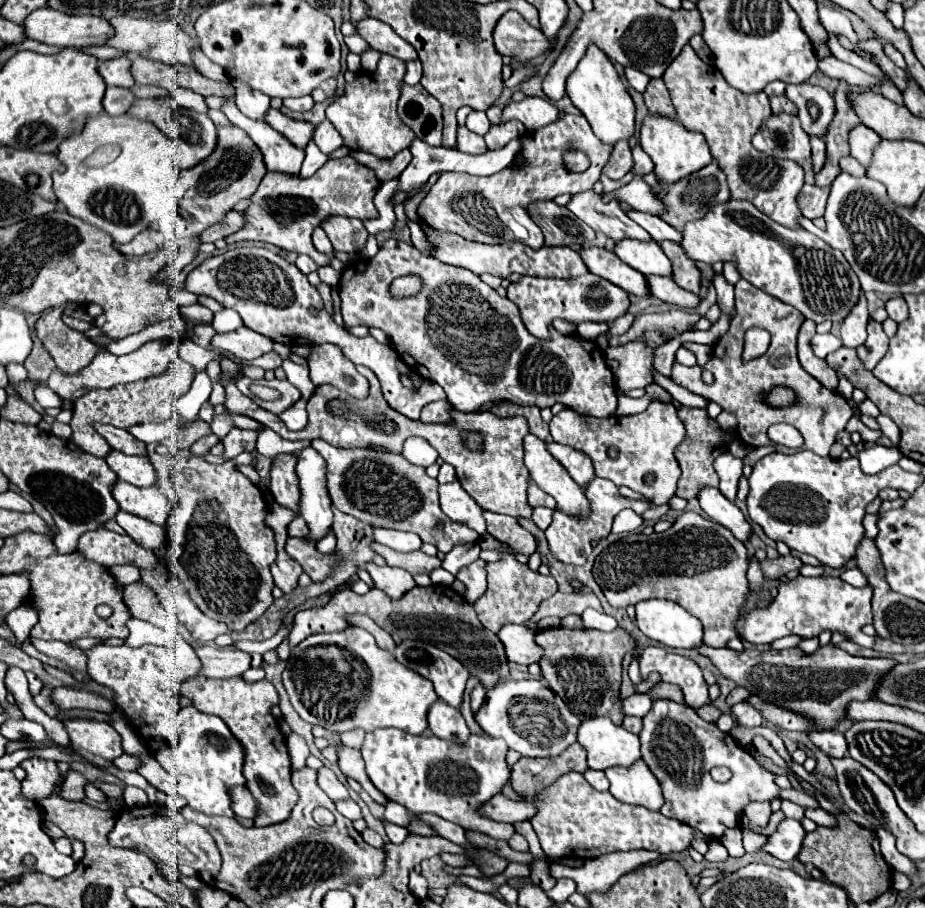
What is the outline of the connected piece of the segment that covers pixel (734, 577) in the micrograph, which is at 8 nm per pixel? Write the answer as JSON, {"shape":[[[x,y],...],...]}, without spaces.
{"shape":[[[684,513],[664,533],[628,533],[606,547],[594,561],[592,573],[612,607],[626,609],[642,599],[670,599],[702,621],[703,642],[724,648],[736,637],[732,621],[748,595],[746,547],[722,525],[696,513]]]}

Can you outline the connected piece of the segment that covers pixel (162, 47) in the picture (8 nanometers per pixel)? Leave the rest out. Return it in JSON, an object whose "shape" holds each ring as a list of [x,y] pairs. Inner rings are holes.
{"shape":[[[112,17],[110,25],[114,29],[114,35],[106,41],[106,45],[122,51],[122,53],[134,53],[140,57],[148,57],[148,59],[156,59],[162,61],[166,65],[190,65],[198,71],[196,63],[194,63],[194,49],[198,47],[196,39],[188,37],[174,21],[148,21],[148,19],[134,19],[134,17]]]}

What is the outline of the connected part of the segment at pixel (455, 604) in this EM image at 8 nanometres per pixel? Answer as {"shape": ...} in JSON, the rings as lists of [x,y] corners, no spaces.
{"shape":[[[430,585],[430,587],[414,587],[408,591],[402,599],[390,599],[380,589],[370,589],[366,595],[356,595],[350,589],[338,591],[330,603],[324,607],[312,607],[302,609],[294,617],[294,627],[288,635],[290,647],[296,647],[300,641],[304,641],[308,635],[314,633],[330,633],[350,627],[346,623],[346,615],[350,613],[364,613],[372,617],[384,631],[388,631],[396,641],[398,639],[422,639],[426,643],[436,645],[438,649],[444,649],[454,659],[466,665],[466,669],[480,679],[480,683],[490,689],[500,679],[508,677],[508,661],[504,655],[504,645],[496,637],[496,633],[484,629],[476,617],[476,611],[472,605],[456,593],[452,587],[444,585]]]}

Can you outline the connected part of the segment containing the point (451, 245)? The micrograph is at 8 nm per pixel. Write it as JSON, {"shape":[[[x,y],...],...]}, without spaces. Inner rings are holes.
{"shape":[[[430,227],[424,229],[424,237],[426,237],[428,245],[432,247],[432,255],[438,261],[448,263],[448,265],[466,267],[466,269],[474,271],[476,275],[490,273],[490,275],[498,275],[498,277],[508,277],[508,273],[520,273],[520,275],[532,275],[532,277],[566,277],[568,279],[568,277],[580,277],[580,275],[588,273],[580,255],[570,247],[544,245],[542,249],[534,251],[520,241],[508,241],[508,243],[500,243],[500,245],[484,245],[484,243],[466,241],[454,233],[436,231]]]}

